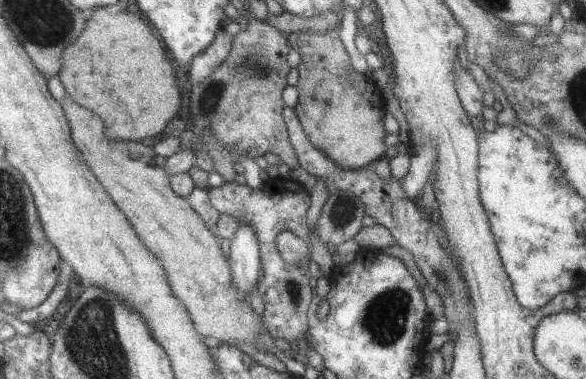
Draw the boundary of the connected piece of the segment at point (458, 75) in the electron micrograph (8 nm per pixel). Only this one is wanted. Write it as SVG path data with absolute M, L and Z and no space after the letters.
M457 57L454 60L453 68L457 96L466 115L471 118L482 118L481 108L483 108L483 98L481 97L481 90L479 90L475 81L473 81L469 70L465 70L459 65Z

